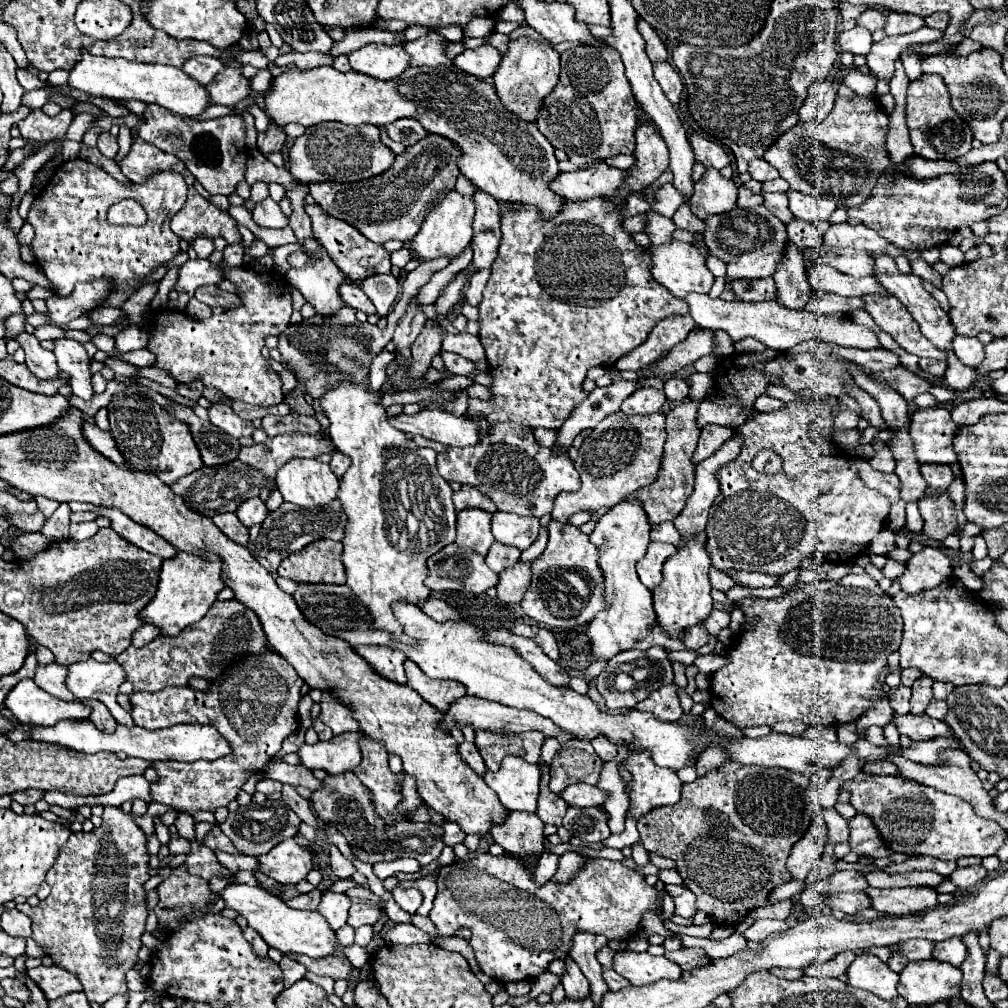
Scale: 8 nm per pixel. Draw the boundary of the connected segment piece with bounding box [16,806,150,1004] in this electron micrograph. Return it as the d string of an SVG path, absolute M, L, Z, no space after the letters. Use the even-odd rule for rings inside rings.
M106 806L102 816L102 826L94 832L76 832L70 836L66 846L60 850L60 856L54 868L48 872L48 886L52 888L50 896L36 906L18 904L16 908L26 912L32 918L32 940L54 960L54 964L76 974L84 986L84 994L90 1002L104 1004L114 994L128 992L126 972L132 970L138 962L138 950L142 946L140 936L146 922L146 892L144 882L148 874L148 850L146 836L136 826L130 814L120 808Z

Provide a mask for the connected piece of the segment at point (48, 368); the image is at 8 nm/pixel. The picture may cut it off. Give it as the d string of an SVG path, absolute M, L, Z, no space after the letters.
M22 332L16 336L16 340L22 344L24 352L26 352L26 366L30 368L30 372L42 380L52 380L60 374L58 364L56 364L56 356L54 352L48 352L40 346L38 338Z

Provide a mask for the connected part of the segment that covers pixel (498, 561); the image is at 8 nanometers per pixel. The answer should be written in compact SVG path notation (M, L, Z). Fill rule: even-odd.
M492 544L492 548L486 554L486 564L490 570L494 570L496 574L500 574L502 570L514 566L520 558L520 550L518 548L508 548L504 544Z

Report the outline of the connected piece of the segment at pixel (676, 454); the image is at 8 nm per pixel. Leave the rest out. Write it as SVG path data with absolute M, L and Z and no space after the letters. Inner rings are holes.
M686 398L682 400L682 404L678 404L676 408L672 408L666 414L666 432L668 432L668 440L664 446L664 456L660 460L660 470L658 470L658 478L636 490L634 494L630 494L630 498L636 498L642 502L650 524L658 524L658 522L666 522L666 520L674 520L680 510L684 508L688 496L692 494L692 480L694 480L694 462L692 462L692 454L696 450L696 442L700 436L700 428L696 424L698 418L698 400Z

